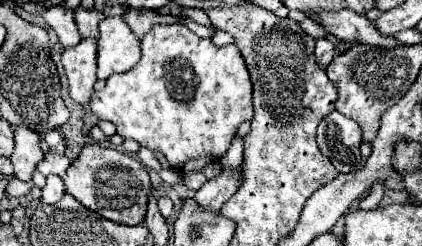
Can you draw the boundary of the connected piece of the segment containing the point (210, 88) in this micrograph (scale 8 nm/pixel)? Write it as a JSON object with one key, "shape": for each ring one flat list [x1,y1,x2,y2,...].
{"shape":[[160,25,140,39,142,59,126,73,108,77,102,91,92,97,92,113,98,119,112,121,118,135,134,139,140,147,160,151,170,167,180,173,202,171,208,163,218,161,230,147,236,129,252,119,252,81,246,71,244,59,234,45,216,47,210,39,200,39,184,25]]}

